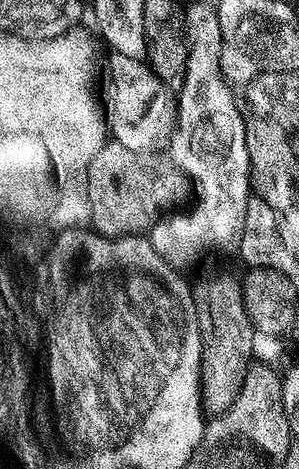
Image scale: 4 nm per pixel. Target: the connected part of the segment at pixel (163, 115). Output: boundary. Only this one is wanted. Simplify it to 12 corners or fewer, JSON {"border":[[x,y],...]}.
{"border":[[112,53],[110,133],[145,155],[172,144],[178,97],[147,60]]}

